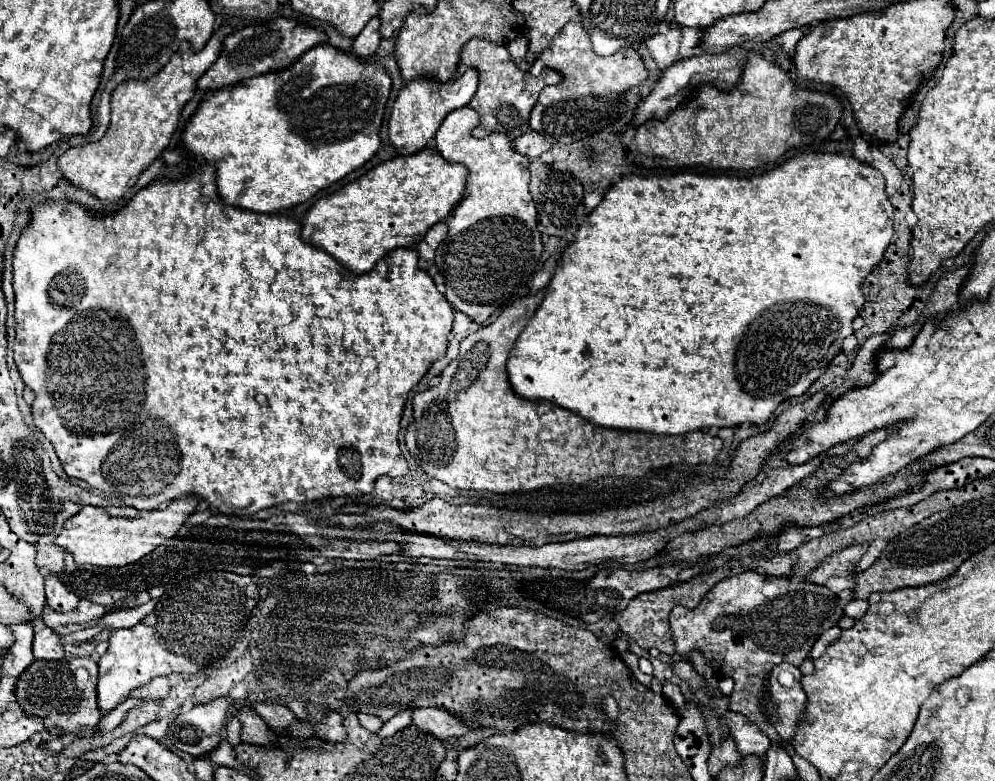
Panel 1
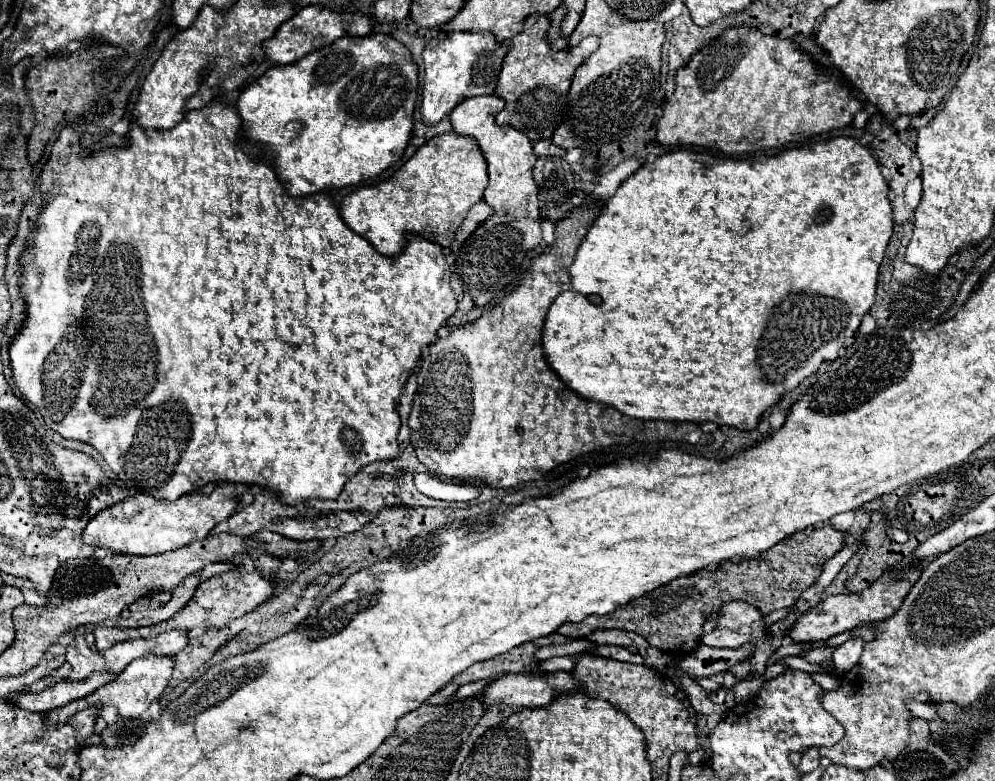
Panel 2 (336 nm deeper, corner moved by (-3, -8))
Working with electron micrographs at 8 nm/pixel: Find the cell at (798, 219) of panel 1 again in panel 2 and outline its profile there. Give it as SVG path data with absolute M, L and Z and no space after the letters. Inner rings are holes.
M833 137L799 149L785 149L773 157L757 153L743 159L725 159L703 155L703 151L679 149L645 161L603 205L569 269L571 289L563 291L549 307L543 329L543 349L551 369L581 397L611 405L635 419L713 421L747 431L755 429L759 417L771 409L785 391L795 389L805 377L813 375L823 361L837 359L845 339L855 335L863 315L875 303L879 265L893 233L887 191L889 185L883 181L873 153L853 137Z

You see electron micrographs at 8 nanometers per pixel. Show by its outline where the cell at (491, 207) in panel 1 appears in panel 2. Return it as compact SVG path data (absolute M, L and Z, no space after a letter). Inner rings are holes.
M477 95L461 101L449 115L455 133L471 135L479 141L489 165L489 185L483 199L495 213L465 241L457 253L455 265L451 267L455 279L461 281L465 293L471 295L477 307L487 305L505 287L509 287L513 279L517 281L527 253L541 243L539 188L531 175L537 157L525 133L511 125L495 123L495 115L503 105L505 101L497 95Z

